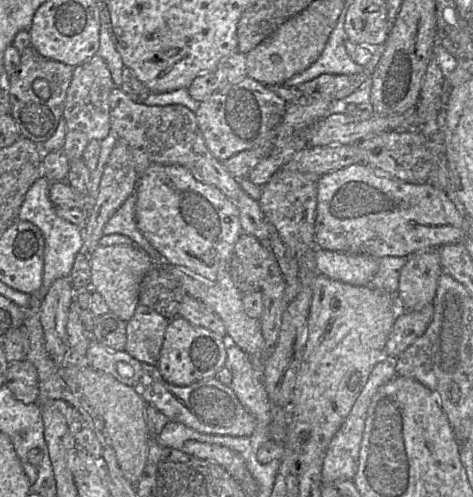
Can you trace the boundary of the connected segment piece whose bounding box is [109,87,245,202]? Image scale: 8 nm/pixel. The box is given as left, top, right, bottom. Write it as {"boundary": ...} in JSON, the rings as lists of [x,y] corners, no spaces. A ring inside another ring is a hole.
{"boundary":[[[115,87],[109,95],[109,109],[111,129],[118,139],[128,145],[138,176],[152,164],[180,165],[187,168],[197,181],[214,186],[233,202],[245,193],[239,180],[211,154],[195,113],[185,106],[146,106],[133,101],[120,88]]]}

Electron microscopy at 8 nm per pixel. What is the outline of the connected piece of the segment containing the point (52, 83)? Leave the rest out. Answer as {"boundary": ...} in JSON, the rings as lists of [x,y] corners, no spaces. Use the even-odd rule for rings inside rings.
{"boundary":[[[31,45],[20,52],[18,70],[7,78],[7,90],[10,97],[10,115],[14,119],[20,135],[35,144],[43,144],[57,129],[63,116],[67,90],[74,72],[73,66],[43,57]],[[36,79],[43,79],[48,83],[49,98],[43,100],[38,97],[32,85]]]}

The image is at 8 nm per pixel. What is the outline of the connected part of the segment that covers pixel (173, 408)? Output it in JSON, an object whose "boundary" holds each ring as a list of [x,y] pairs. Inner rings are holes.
{"boundary":[[[91,340],[85,356],[86,365],[112,375],[118,381],[132,387],[147,404],[166,415],[170,421],[179,422],[197,432],[214,435],[249,436],[256,427],[255,417],[243,406],[229,385],[222,384],[215,377],[202,379],[185,386],[168,383],[161,375],[156,365],[141,362],[132,357],[126,350],[115,350]]]}

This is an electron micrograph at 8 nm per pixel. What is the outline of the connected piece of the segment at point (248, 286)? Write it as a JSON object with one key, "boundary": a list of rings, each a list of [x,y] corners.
{"boundary":[[[242,233],[234,247],[229,273],[242,293],[261,291],[270,267],[276,262],[271,250],[259,239]]]}

